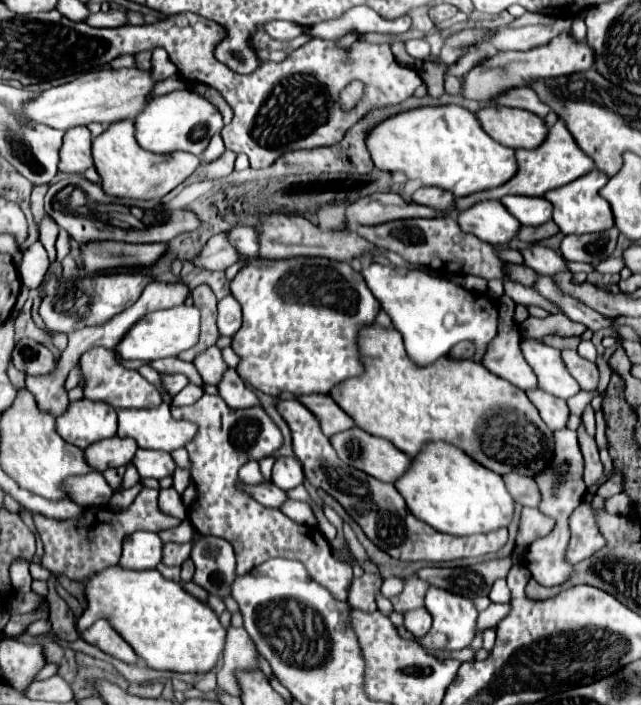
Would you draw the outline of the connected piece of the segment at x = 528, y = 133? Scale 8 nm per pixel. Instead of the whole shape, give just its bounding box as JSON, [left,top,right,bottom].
[475,105,547,149]

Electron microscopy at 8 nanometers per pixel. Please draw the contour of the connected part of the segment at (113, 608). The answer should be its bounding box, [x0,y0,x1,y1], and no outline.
[77,565,225,673]

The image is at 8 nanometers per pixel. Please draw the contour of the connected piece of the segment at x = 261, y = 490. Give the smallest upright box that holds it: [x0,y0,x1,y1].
[239,481,287,507]

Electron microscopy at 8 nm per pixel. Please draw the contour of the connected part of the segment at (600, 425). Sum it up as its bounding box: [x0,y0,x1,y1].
[595,411,609,449]

